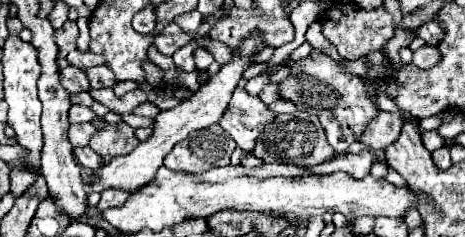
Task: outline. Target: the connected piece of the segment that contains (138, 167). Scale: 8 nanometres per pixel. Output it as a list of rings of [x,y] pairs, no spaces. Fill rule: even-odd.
[[[257,32],[247,38],[241,48],[237,48],[233,54],[233,60],[225,66],[221,66],[219,74],[211,76],[211,80],[199,88],[199,92],[193,92],[193,96],[181,104],[177,104],[175,108],[171,110],[165,110],[165,112],[159,112],[157,118],[155,118],[155,126],[153,126],[153,134],[147,142],[139,144],[133,152],[129,154],[123,154],[123,156],[117,156],[113,158],[109,164],[105,164],[101,170],[97,170],[97,178],[93,178],[89,182],[89,190],[91,192],[97,192],[101,194],[105,188],[117,188],[117,190],[125,190],[125,192],[133,192],[133,188],[141,188],[145,184],[149,184],[149,180],[153,180],[153,176],[157,174],[159,166],[163,164],[163,158],[171,152],[171,148],[185,140],[193,130],[201,130],[201,128],[209,128],[211,124],[217,124],[231,100],[231,94],[233,90],[237,88],[239,80],[241,80],[241,74],[247,66],[251,66],[251,56],[257,54],[259,50],[263,50],[263,42],[261,38],[257,36]]]

